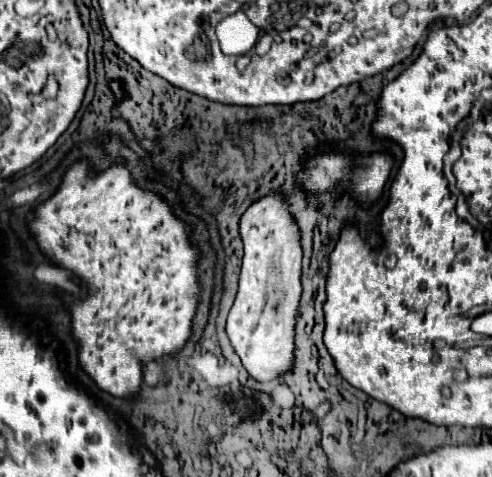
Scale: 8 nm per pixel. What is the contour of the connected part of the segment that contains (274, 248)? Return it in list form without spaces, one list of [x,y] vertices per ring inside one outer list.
[[[270,194],[256,200],[244,212],[240,220],[240,234],[244,240],[244,260],[226,332],[248,374],[256,380],[274,380],[292,368],[294,358],[294,316],[302,292],[300,232],[284,198]]]

